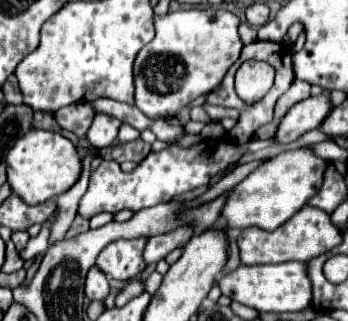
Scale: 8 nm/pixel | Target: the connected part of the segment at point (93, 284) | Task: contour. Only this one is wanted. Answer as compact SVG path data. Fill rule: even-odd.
M97 267L89 269L87 283L85 283L85 295L91 301L105 301L109 295L109 281L107 281L105 273L101 273Z

